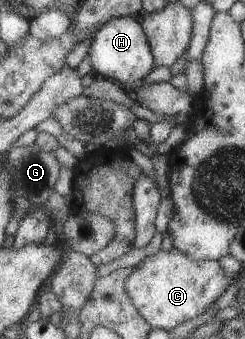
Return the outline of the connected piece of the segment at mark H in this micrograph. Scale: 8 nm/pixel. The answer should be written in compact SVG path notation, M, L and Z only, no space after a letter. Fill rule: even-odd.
M131 16L111 19L95 34L89 54L95 76L103 76L123 85L139 84L156 67L152 45L142 22Z

